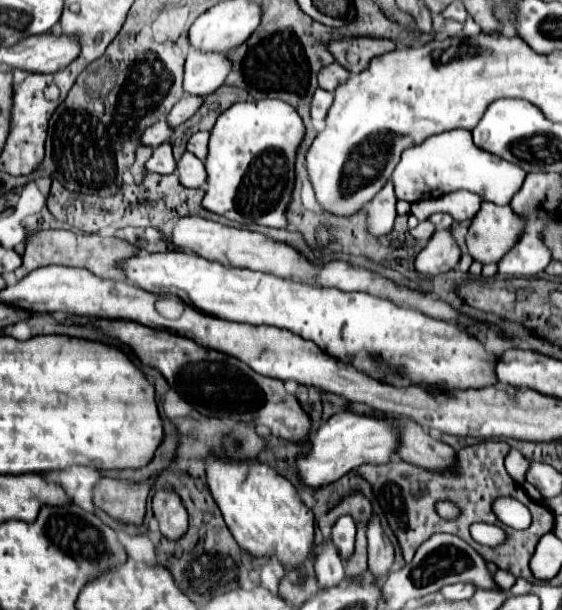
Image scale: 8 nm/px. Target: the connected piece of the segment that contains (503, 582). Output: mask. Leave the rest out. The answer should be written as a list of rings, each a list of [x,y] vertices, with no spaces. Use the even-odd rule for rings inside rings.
[[[497,570],[497,572],[493,574],[493,580],[495,580],[495,584],[497,584],[499,588],[503,588],[503,590],[509,590],[509,588],[515,584],[515,576],[509,574],[509,572],[505,572],[505,570]]]

